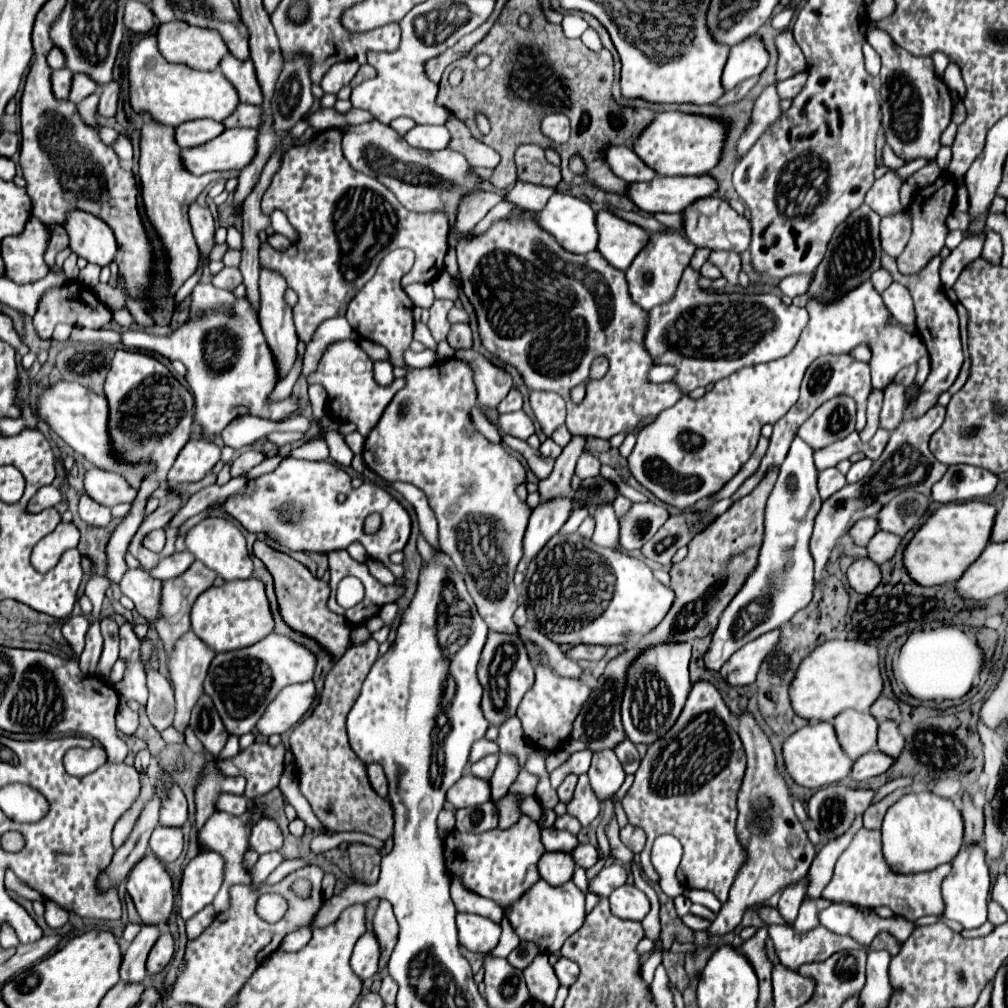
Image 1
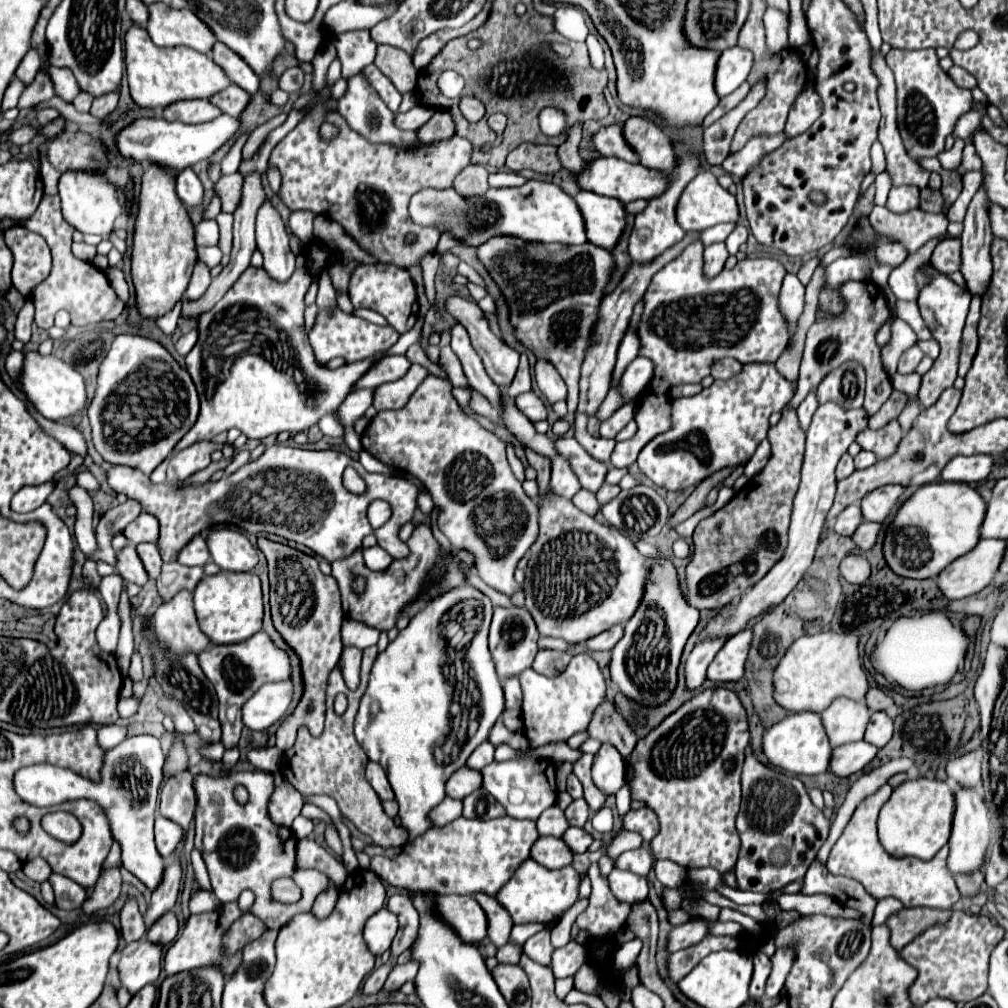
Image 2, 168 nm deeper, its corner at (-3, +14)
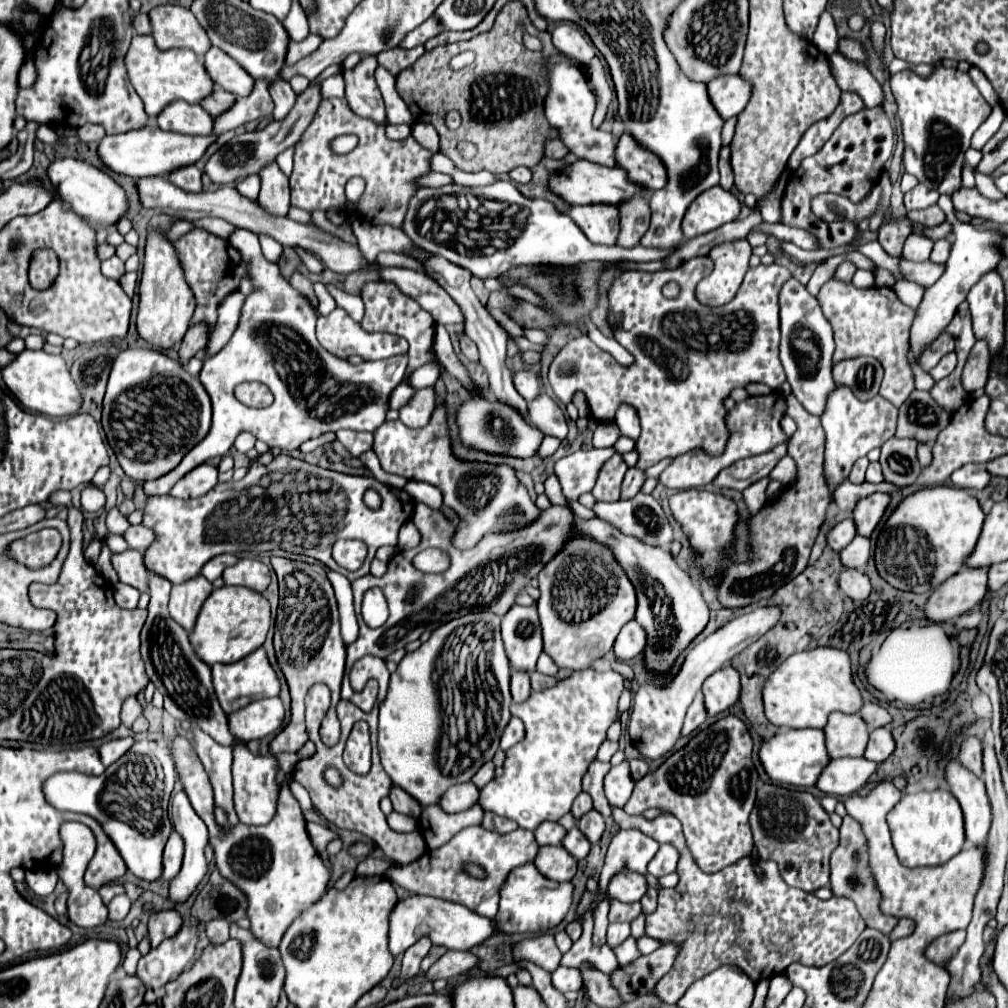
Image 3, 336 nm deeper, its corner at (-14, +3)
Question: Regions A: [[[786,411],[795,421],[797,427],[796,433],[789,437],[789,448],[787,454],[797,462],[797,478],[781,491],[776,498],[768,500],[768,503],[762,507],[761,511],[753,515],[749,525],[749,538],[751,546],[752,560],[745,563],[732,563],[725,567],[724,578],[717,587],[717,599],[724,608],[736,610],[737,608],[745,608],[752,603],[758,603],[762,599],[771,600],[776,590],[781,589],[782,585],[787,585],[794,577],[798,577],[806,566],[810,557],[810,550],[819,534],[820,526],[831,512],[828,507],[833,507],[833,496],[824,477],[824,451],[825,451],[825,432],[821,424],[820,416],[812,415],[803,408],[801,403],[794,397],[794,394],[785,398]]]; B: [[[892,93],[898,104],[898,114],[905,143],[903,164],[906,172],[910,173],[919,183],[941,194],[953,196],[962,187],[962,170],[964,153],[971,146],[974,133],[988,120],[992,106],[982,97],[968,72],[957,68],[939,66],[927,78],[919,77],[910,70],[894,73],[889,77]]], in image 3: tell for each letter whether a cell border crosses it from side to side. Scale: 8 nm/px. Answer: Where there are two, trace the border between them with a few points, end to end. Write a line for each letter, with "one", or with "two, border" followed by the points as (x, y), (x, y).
A: one
B: one

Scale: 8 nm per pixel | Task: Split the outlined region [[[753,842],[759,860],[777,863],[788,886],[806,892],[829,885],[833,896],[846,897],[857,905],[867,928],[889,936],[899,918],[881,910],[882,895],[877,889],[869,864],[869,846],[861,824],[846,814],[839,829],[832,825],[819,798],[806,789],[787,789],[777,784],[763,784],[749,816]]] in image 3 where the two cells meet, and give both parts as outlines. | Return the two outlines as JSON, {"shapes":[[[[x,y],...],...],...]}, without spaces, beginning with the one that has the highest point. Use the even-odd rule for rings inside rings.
{"shapes":[[[[763,784],[749,816],[753,842],[759,860],[777,863],[788,886],[806,892],[830,884],[830,858],[839,842],[839,829],[832,825],[819,798],[806,789],[787,789],[777,784]]],[[[847,814],[842,818],[842,824],[839,828],[839,842],[834,852],[831,853],[830,866],[829,887],[833,891],[833,896],[851,899],[862,914],[867,928],[877,929],[878,932],[889,936],[889,933],[899,923],[899,918],[884,914],[881,910],[882,895],[877,889],[873,870],[869,864],[869,846],[865,833],[863,833],[860,822]]]]}

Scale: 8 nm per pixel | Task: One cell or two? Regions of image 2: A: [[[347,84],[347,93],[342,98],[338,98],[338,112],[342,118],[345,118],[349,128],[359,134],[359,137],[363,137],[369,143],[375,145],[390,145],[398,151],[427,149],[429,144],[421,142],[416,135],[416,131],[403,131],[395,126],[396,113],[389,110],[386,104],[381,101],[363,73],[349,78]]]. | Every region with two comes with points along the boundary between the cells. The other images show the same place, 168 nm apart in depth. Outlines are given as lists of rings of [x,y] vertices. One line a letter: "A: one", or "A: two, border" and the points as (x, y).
A: one

